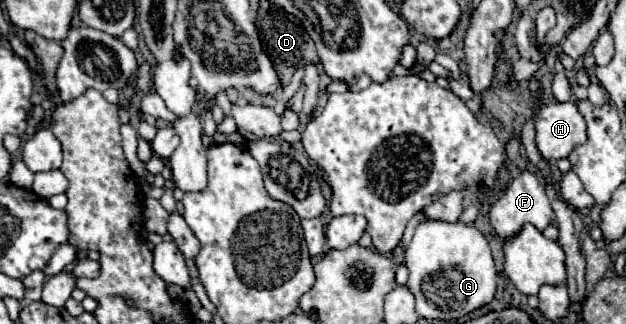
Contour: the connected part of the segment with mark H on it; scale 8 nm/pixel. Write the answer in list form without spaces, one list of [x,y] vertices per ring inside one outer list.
[[[573,101],[545,103],[535,117],[537,149],[549,163],[567,157],[575,145],[587,141],[585,119]]]

